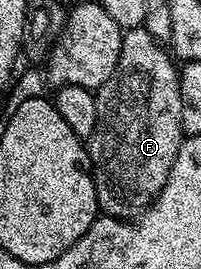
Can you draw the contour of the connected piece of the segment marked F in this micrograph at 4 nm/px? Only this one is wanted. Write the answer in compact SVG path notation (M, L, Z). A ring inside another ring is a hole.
M149 30L123 31L116 70L94 92L96 130L88 137L90 171L94 173L99 209L105 215L137 217L160 194L184 139L178 77L171 53Z

